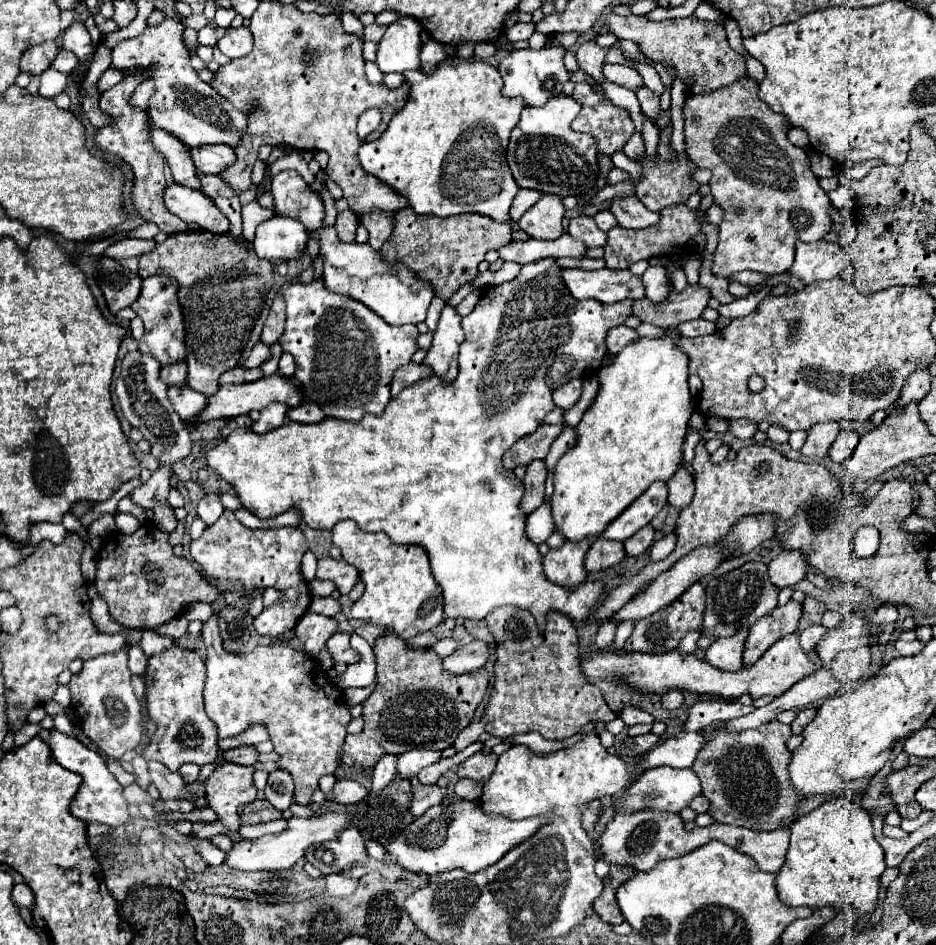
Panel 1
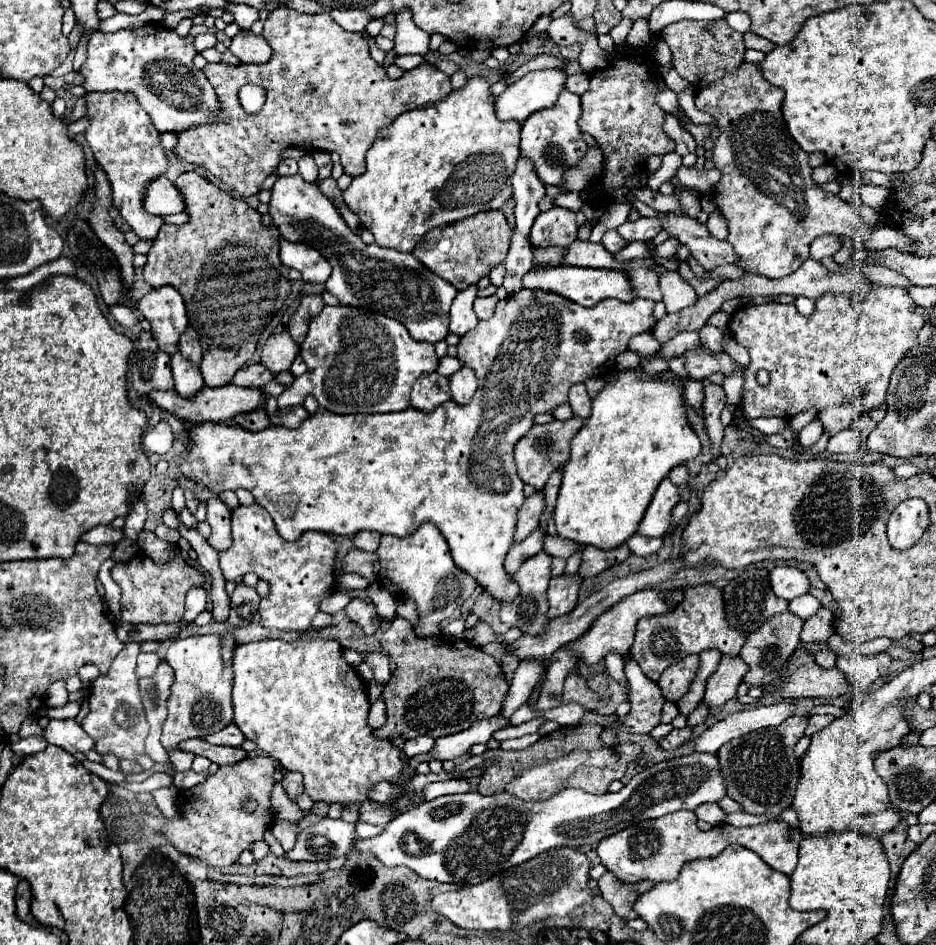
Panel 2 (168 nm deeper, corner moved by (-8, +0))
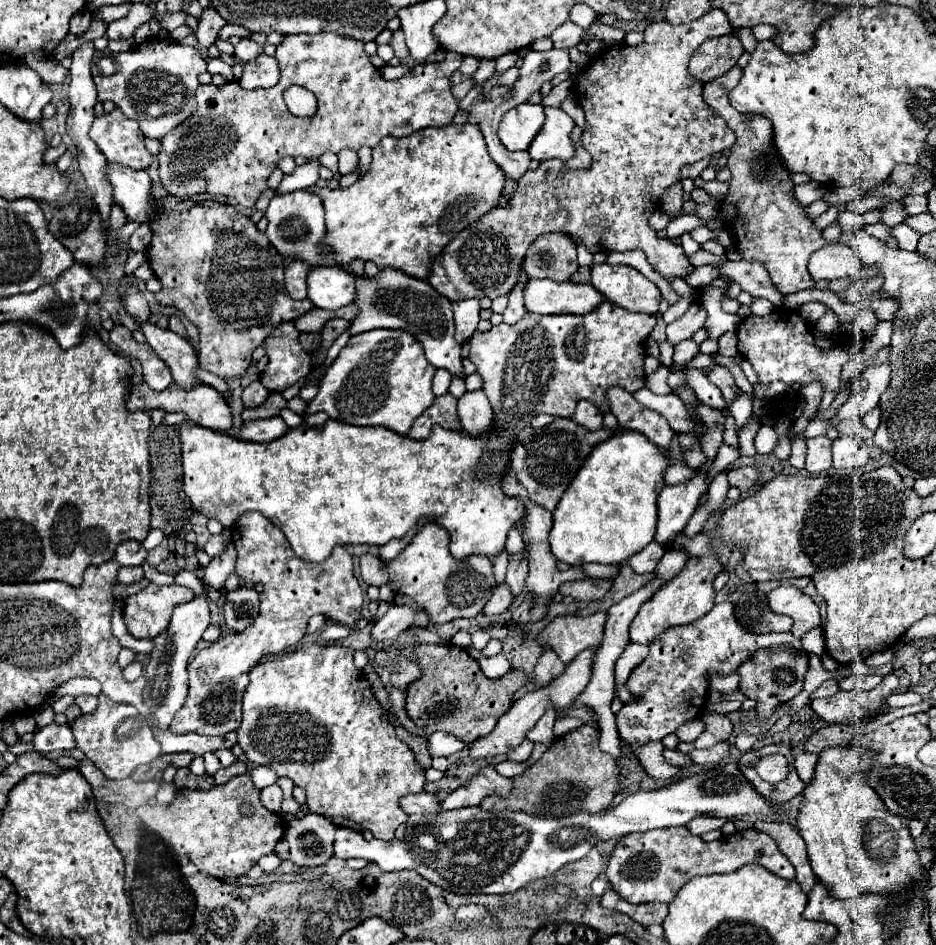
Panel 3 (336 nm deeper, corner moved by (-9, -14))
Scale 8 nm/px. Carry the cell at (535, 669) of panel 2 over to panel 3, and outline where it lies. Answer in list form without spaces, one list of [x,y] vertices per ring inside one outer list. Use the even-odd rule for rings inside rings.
[[[548,647],[542,657],[538,659],[536,667],[534,667],[534,679],[536,679],[536,685],[542,687],[542,685],[548,685],[552,679],[560,677],[564,671],[564,663],[560,661],[560,657]]]

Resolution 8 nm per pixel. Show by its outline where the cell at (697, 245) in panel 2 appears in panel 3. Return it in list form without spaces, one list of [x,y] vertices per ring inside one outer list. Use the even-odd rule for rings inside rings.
[[[728,261],[724,265],[720,265],[722,275],[734,279],[736,283],[740,283],[740,287],[744,291],[748,291],[754,297],[764,297],[768,301],[774,303],[774,307],[782,307],[784,305],[784,295],[780,291],[776,291],[774,283],[770,281],[770,275],[766,271],[766,267],[762,263],[748,263],[744,261]]]

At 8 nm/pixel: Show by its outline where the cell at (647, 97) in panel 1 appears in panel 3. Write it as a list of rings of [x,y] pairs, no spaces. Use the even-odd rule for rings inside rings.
[[[702,159],[700,163],[692,163],[692,165],[686,165],[682,171],[680,171],[680,179],[696,179],[702,169],[706,169],[710,165],[712,159]]]

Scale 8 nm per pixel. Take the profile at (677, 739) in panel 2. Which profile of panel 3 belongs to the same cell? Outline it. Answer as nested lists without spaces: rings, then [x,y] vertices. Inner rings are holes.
[[[718,743],[710,749],[694,749],[688,755],[698,765],[716,765],[716,763],[720,763],[722,759],[726,759],[730,755],[730,743]]]

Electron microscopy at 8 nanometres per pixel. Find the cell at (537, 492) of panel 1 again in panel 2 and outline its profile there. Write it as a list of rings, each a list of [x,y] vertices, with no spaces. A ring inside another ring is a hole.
[[[533,493],[531,497],[527,497],[527,501],[523,503],[523,507],[519,509],[519,517],[517,517],[517,531],[515,531],[515,543],[523,541],[537,525],[539,519],[545,511],[545,493]]]

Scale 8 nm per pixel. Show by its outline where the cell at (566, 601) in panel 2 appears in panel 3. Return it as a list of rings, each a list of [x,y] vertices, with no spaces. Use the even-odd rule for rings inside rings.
[[[594,613],[590,617],[556,617],[540,633],[540,641],[554,649],[562,663],[568,665],[580,651],[600,649],[606,619],[606,613]]]

